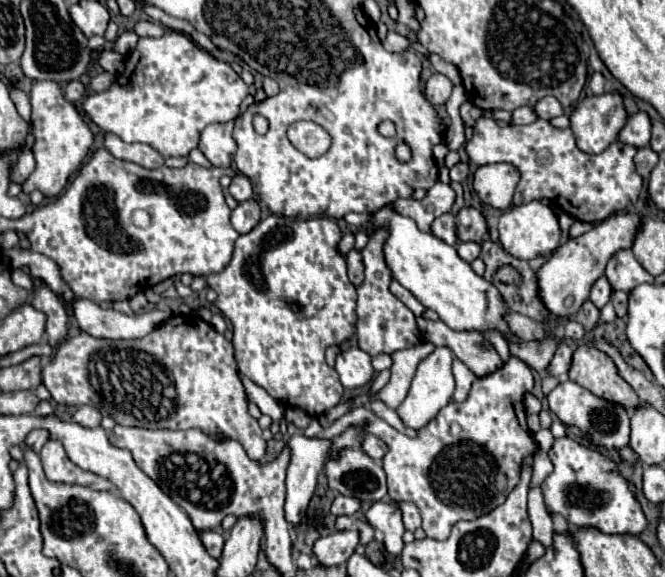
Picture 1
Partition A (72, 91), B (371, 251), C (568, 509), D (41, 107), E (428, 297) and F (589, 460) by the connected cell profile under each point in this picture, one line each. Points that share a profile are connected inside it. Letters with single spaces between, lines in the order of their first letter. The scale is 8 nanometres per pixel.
A
B
C F
D
E

